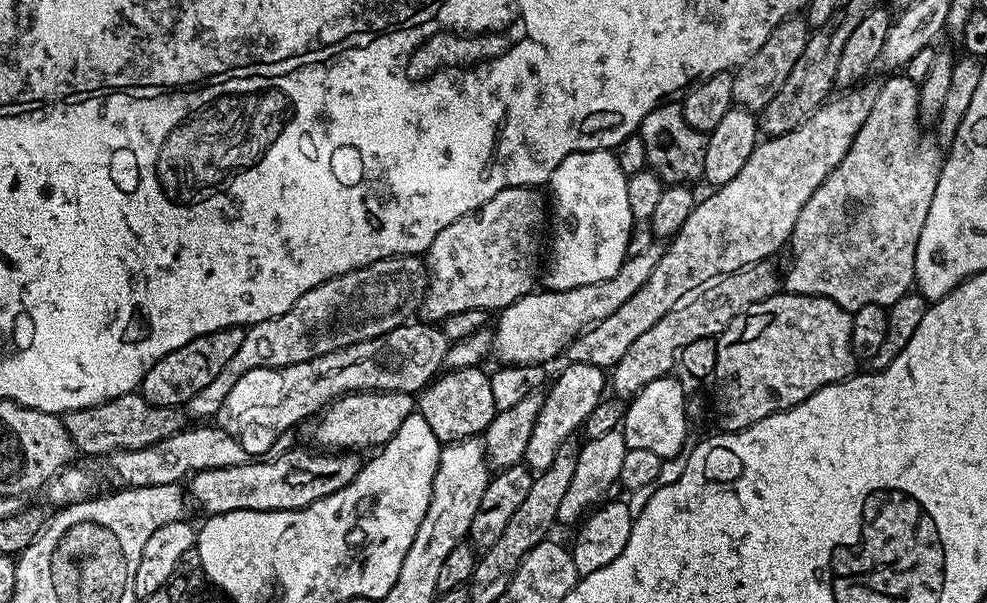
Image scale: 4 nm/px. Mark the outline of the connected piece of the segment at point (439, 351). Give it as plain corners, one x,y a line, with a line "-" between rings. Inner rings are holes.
409,322
382,334
378,338
370,338
366,342
351,344
345,348
334,350
330,354
322,354
318,358
310,358
310,362
298,362
285,368
259,368
250,370
250,374
242,374
238,378
236,388
222,398
222,406
216,411
214,420
226,434
237,440
239,448
244,449
248,458
264,458
271,453
274,442
278,438
289,435
295,424
303,422
307,416
313,416
330,402
340,396
352,392
406,392
419,394
426,385
436,379
443,366
450,341
446,338
443,327
432,322

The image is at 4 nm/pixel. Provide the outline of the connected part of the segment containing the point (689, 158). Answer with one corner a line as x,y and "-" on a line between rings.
665,102
650,110
650,114
642,118
638,134
642,138
642,143
646,145
648,168
658,179
663,180
668,186
692,186
695,185
695,180
704,180
708,137
705,133
694,130
690,122
686,122
683,107
679,103
672,103
676,102

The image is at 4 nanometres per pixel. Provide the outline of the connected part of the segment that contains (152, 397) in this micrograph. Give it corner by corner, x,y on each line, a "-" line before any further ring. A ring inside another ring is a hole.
243,327
223,328
194,338
186,342
186,346
178,346
178,350
170,350
170,354
158,358
158,362
150,366
140,383
139,391
154,406
180,408
187,405
189,400
196,397
198,390
210,386
210,382
214,382
214,378
218,378
218,374
226,370
226,362
230,362
230,358
234,358
234,353
238,351
238,346
242,346
244,334

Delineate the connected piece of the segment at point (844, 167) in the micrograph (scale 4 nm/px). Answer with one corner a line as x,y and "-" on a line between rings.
892,74
888,81
879,85
876,101
870,110
870,118
862,122
862,130
854,138
850,150
846,150
846,158
838,162
838,166
828,175
826,182
814,190
810,202
802,206
802,214
798,214
798,222
792,231
790,249
792,248
792,265
788,273
783,273
782,284
789,292
796,292
800,296
824,296
833,300
838,306
842,306
847,312
854,313
862,306
874,306
882,304
891,306
898,302
913,287
916,275
914,274
914,254
918,250
918,238
922,234
922,226
926,226
926,214
930,214
930,202
934,202
934,190
938,186
940,177
940,166
942,163
942,152
939,152
928,140
920,140
920,90
917,81
911,80
908,74

